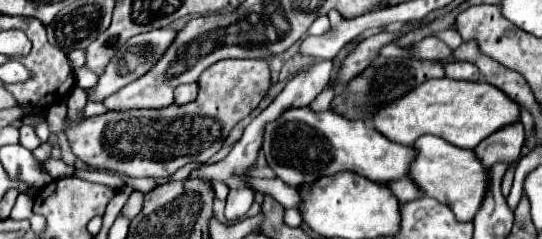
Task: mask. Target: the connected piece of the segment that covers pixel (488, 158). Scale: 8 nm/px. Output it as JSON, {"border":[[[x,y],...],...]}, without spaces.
{"border":[[[522,123],[508,125],[500,131],[496,131],[492,137],[486,137],[474,153],[480,157],[484,167],[490,167],[494,163],[510,163],[520,157],[520,147],[524,145],[524,127]]]}

